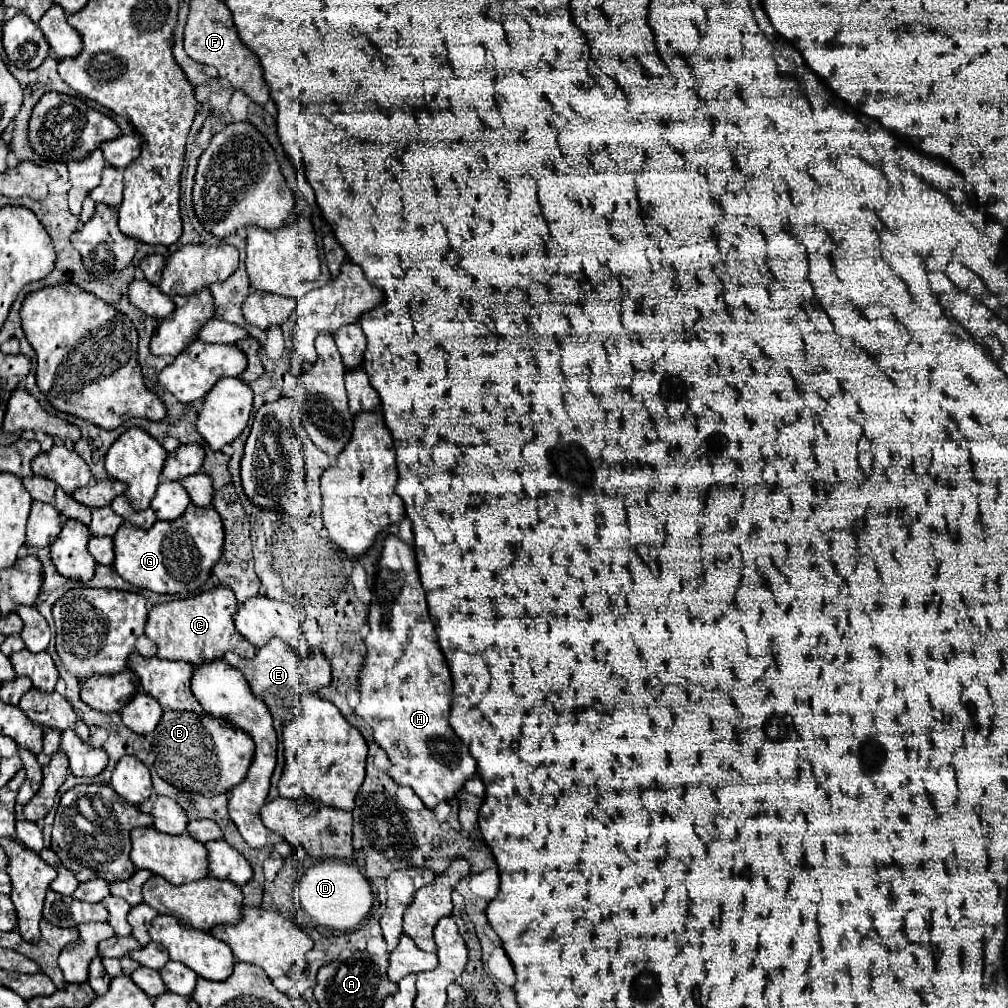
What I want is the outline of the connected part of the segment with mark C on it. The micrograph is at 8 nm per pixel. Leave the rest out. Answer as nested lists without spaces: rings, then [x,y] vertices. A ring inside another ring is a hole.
[[[219,586],[193,598],[153,606],[145,624],[145,634],[155,642],[157,656],[165,660],[183,660],[193,666],[201,666],[205,662],[221,660],[225,652],[235,652],[241,658],[253,658],[257,650],[235,630],[235,612],[237,600],[233,590]]]

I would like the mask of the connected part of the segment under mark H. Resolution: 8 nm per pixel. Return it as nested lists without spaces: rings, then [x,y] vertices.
[[[389,536],[385,540],[385,548],[379,560],[379,574],[371,590],[373,590],[373,600],[369,606],[371,632],[365,638],[367,658],[363,662],[361,680],[359,680],[361,704],[355,708],[355,712],[373,728],[375,742],[387,752],[391,760],[391,770],[389,770],[391,778],[401,786],[413,788],[413,792],[423,800],[427,808],[435,808],[441,802],[449,802],[457,798],[457,792],[463,788],[463,784],[475,776],[477,762],[449,724],[449,712],[453,700],[451,672],[439,648],[437,636],[433,640],[435,628],[429,618],[425,590],[419,582],[413,548],[401,542],[397,536]]]

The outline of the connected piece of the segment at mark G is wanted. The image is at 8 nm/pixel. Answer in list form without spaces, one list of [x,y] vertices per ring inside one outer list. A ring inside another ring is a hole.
[[[165,480],[165,482],[159,484],[159,488],[157,488],[157,492],[155,492],[155,498],[151,500],[151,508],[155,510],[159,522],[155,522],[155,526],[149,528],[149,530],[141,530],[141,528],[137,528],[137,526],[133,526],[133,524],[129,524],[129,522],[123,522],[121,530],[117,530],[117,534],[115,534],[115,538],[113,538],[113,542],[115,542],[115,562],[113,562],[113,566],[115,566],[115,570],[119,572],[119,576],[125,578],[125,582],[129,582],[129,584],[133,584],[133,586],[139,586],[139,588],[147,588],[147,590],[151,590],[151,592],[159,592],[159,594],[191,594],[191,592],[195,592],[201,584],[205,584],[205,580],[211,576],[211,568],[215,566],[217,558],[221,558],[221,550],[223,550],[223,524],[221,524],[219,514],[217,514],[213,508],[199,508],[199,506],[193,506],[193,504],[189,506],[189,504],[191,504],[191,498],[189,498],[189,494],[185,492],[185,488],[181,486],[181,482]],[[187,506],[189,506],[189,522],[185,522],[183,518],[179,518],[179,516],[187,510]]]

